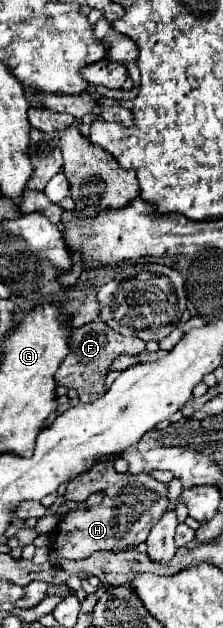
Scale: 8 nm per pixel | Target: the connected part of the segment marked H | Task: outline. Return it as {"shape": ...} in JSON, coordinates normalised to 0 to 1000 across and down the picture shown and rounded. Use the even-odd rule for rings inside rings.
{"shape":[[[448,734],[448,737],[430,737],[430,740],[413,744],[413,747],[395,747],[395,753],[377,753],[377,756],[359,756],[359,760],[341,763],[341,766],[314,766],[314,769],[305,769],[305,775],[296,775],[296,785],[287,785],[287,791],[296,791],[305,798],[377,798],[381,799],[395,795],[395,791],[413,788],[413,785],[457,785],[457,788],[466,788],[466,795],[457,795],[457,801],[448,801],[448,804],[430,804],[430,807],[413,807],[413,811],[404,807],[377,806],[377,811],[359,807],[359,811],[341,811],[341,814],[314,814],[314,817],[305,817],[305,820],[296,820],[296,823],[287,823],[287,826],[278,826],[269,833],[260,833],[260,842],[251,842],[251,855],[242,855],[242,861],[233,861],[229,882],[238,874],[247,876],[242,882],[251,882],[256,889],[309,890],[309,892],[363,892],[363,890],[386,890],[386,887],[404,887],[404,884],[413,884],[413,881],[430,881],[430,877],[565,877],[565,874],[601,874],[610,868],[628,868],[628,865],[646,865],[646,861],[664,858],[664,849],[673,849],[673,842],[682,842],[682,836],[700,836],[700,830],[709,830],[709,826],[717,826],[717,823],[735,820],[735,814],[744,814],[744,807],[753,807],[753,801],[762,801],[762,798],[744,795],[744,782],[753,782],[753,779],[744,779],[744,769],[709,769],[709,766],[682,761],[668,755],[628,753],[628,755],[596,756],[574,752],[520,753],[520,750],[511,750],[511,744],[502,744],[502,734]]]}

